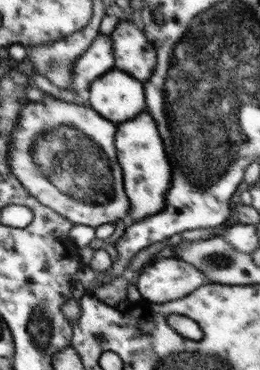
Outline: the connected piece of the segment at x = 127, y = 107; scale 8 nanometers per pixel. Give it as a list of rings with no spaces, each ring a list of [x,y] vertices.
[[[109,70],[95,79],[89,92],[89,106],[115,124],[147,109],[143,82],[120,70]]]

